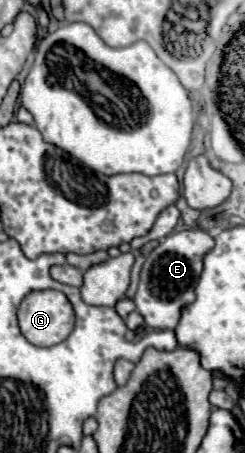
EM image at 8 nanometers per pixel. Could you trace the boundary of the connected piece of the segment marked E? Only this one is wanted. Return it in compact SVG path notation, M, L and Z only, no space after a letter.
M180 230L166 236L144 260L142 272L140 272L140 284L138 292L134 296L136 310L142 314L144 322L152 328L160 330L174 330L176 322L180 320L180 314L184 306L192 304L192 298L196 298L196 282L200 280L202 268L204 268L204 254L212 250L214 238L206 230Z

